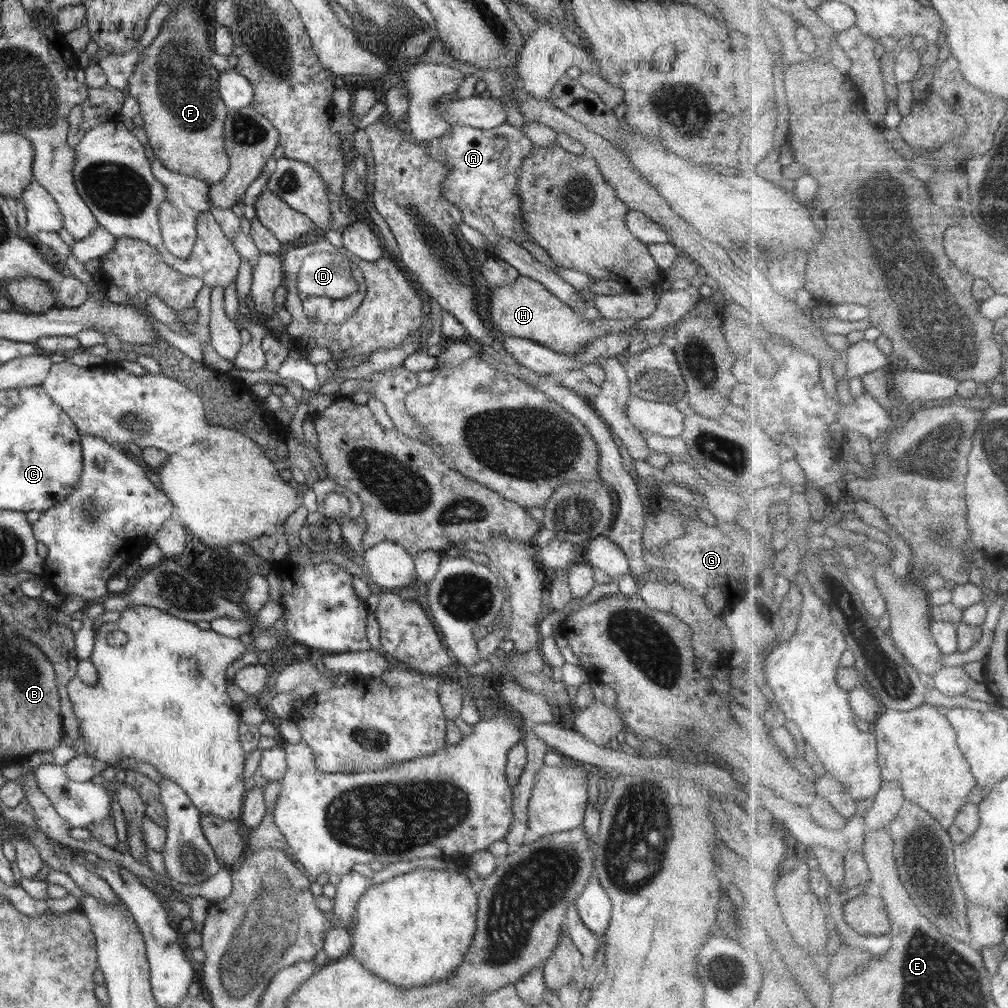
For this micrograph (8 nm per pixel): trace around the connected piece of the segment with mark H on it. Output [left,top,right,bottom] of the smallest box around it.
[488,275,638,354]

